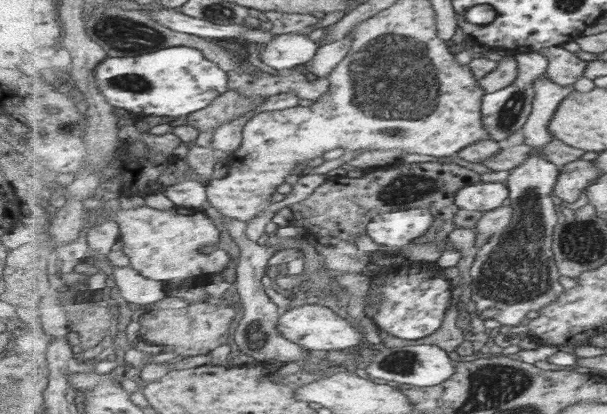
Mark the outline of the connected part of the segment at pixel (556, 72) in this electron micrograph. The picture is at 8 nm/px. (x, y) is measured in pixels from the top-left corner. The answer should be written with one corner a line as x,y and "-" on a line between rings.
561,45
549,47
541,52
549,59
546,75
557,84
574,86
586,73
588,62
563,49

